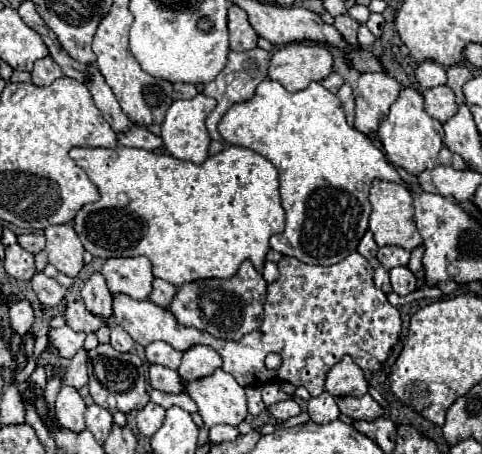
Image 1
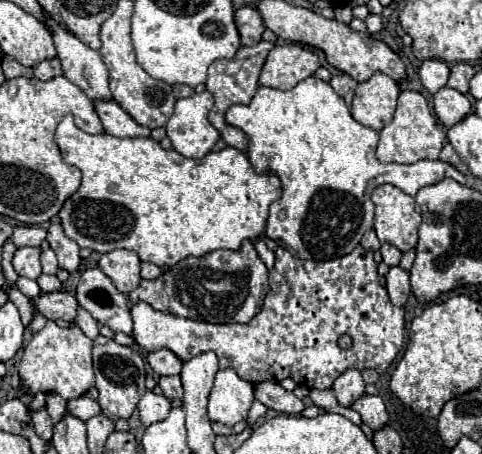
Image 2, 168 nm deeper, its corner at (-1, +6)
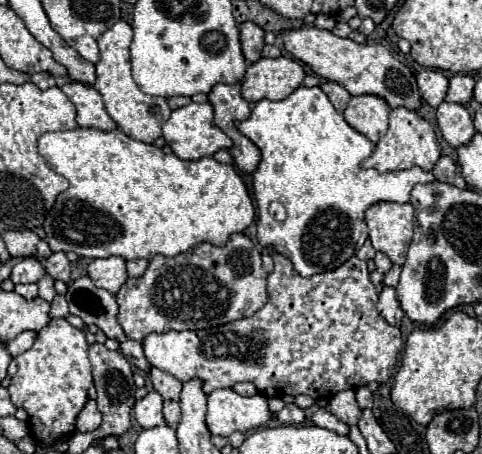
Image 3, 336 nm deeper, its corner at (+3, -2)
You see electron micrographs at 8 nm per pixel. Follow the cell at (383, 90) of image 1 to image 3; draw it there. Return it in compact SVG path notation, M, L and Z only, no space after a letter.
M352 96L348 108L344 110L346 122L364 134L370 142L378 142L378 138L388 130L388 114L390 108L380 96Z

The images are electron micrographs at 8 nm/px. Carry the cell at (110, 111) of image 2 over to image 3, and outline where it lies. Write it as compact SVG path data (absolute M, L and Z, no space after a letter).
M66 82L60 88L70 102L76 106L76 122L78 126L86 128L100 128L100 130L112 130L116 128L114 120L108 116L102 96L82 82Z

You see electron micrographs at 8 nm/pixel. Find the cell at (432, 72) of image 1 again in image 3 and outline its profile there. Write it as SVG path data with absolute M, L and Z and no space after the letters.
M424 68L416 74L418 80L418 88L422 98L432 106L440 106L446 98L448 92L448 78L444 76L442 70L434 70L434 68Z

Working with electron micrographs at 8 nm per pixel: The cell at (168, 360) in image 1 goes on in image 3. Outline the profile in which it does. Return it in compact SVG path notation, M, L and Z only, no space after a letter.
M152 368L150 380L152 380L154 390L156 390L164 400L180 400L182 382L176 380L172 374L162 372L162 370L158 370L158 368Z

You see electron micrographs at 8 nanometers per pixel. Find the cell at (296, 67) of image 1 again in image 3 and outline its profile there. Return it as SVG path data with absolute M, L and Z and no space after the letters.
M260 58L246 70L242 80L242 98L252 104L264 98L284 100L302 84L304 76L302 66L292 58Z

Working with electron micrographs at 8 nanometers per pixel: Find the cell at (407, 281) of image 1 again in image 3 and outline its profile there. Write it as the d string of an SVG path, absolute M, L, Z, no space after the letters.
M388 286L382 288L376 308L378 308L380 316L382 316L390 326L400 326L400 322L402 322L402 318L404 318L404 312L402 312L402 308L400 308L400 304L398 304L396 290L394 290L394 288L388 288Z

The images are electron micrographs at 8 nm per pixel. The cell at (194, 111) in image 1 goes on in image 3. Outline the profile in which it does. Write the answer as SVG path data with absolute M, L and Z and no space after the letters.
M210 102L204 104L188 104L172 112L168 122L164 124L164 140L172 148L176 156L182 160L200 160L204 156L212 156L220 148L232 148L232 140L214 124L214 108Z

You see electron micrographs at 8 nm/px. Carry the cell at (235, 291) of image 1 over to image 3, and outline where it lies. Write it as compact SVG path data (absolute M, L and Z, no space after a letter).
M232 234L224 246L202 242L172 258L156 254L140 278L128 278L118 290L116 318L128 338L142 342L152 332L202 330L252 316L266 300L260 252L246 234Z

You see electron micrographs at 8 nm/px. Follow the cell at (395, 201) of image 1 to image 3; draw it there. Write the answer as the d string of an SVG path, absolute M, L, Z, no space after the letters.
M378 202L366 210L366 224L374 250L384 252L392 264L404 264L414 230L412 204Z

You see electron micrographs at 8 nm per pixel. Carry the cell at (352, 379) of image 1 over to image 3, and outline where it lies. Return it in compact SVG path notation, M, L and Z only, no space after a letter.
M352 390L338 392L338 394L330 400L328 410L330 410L340 422L344 422L344 424L348 424L348 426L356 424L356 422L360 420L360 414L362 414L362 410L360 410L358 404L356 404L356 398L354 398L354 392L352 392Z

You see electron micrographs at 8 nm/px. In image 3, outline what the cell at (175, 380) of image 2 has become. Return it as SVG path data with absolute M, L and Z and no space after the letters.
M172 400L164 402L164 422L170 428L178 426L178 422L180 422L180 404L178 402L172 402Z

